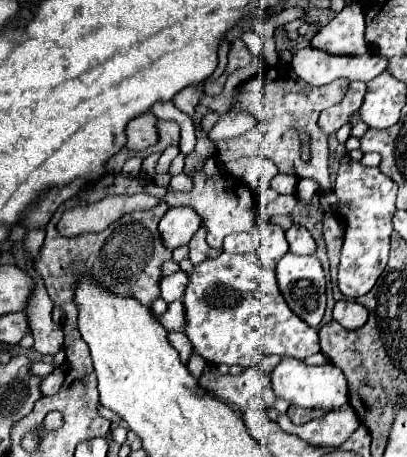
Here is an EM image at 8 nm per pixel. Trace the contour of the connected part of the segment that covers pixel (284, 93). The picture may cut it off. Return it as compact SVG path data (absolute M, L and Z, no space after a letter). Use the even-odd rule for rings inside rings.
M289 64L273 66L265 70L263 74L249 78L233 96L229 110L231 112L243 110L251 114L255 118L255 126L243 136L215 142L213 148L215 148L217 158L223 164L227 164L245 156L267 156L277 164L279 172L293 174L297 178L313 178L321 186L323 194L331 192L331 176L327 168L327 156L329 156L327 134L317 126L317 118L321 110L341 102L341 98L347 92L347 86L349 86L347 78L337 78L335 82L327 86L311 86L303 82ZM303 132L309 134L309 150L311 150L309 160L301 158L301 148L303 148L301 134Z

